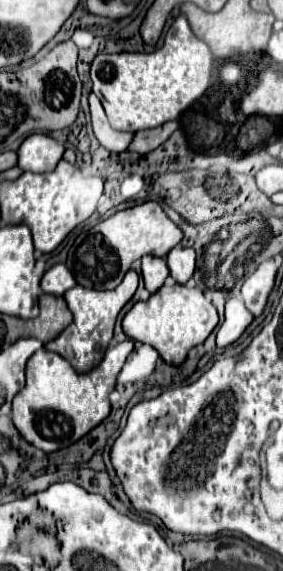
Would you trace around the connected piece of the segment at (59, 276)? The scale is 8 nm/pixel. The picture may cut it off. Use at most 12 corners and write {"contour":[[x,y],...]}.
{"contour":[[64,263],[42,277],[42,291],[64,295],[76,285]]}

